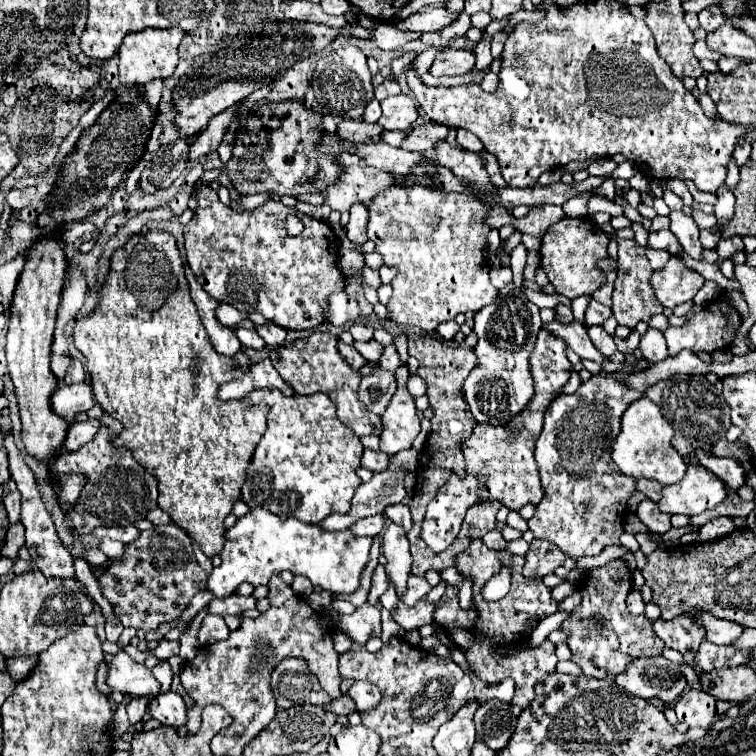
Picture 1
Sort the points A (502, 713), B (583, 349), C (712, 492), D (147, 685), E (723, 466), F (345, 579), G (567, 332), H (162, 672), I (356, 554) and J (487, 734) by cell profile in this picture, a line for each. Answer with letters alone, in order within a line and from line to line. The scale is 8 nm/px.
A J
B G
C
D
E
F I
H

